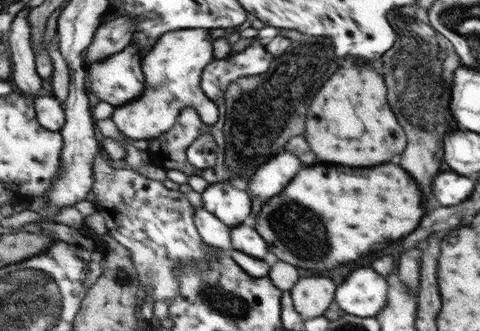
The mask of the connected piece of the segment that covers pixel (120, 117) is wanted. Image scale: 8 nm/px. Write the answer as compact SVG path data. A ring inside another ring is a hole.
M181 29L161 35L151 52L141 60L145 91L135 101L115 107L111 119L119 131L135 141L156 139L171 131L185 106L195 108L200 124L212 126L220 117L219 106L201 89L205 65L212 63L213 39L207 29Z

